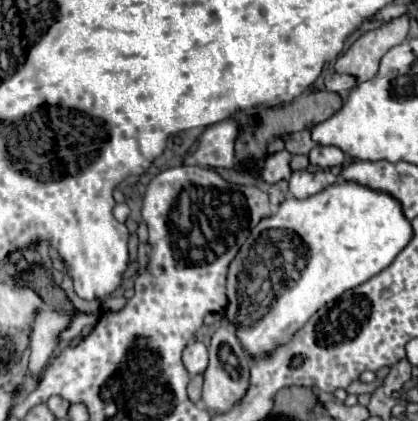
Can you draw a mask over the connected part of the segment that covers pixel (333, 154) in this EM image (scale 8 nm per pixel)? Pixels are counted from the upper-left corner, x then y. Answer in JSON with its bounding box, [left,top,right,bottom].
[310,147,346,169]

